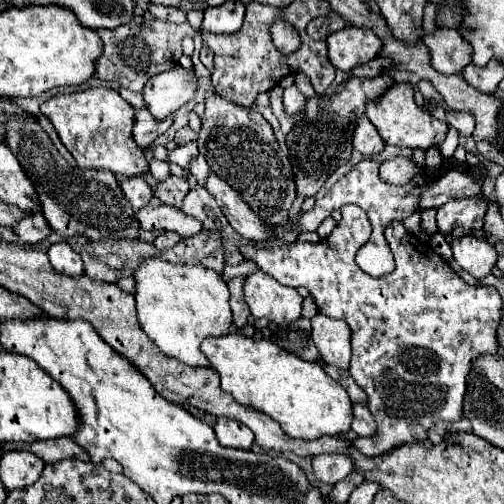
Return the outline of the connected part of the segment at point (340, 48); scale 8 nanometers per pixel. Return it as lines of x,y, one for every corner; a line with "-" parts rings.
344,27
326,39
330,63
350,73
356,65
372,61
380,51
380,41
370,29

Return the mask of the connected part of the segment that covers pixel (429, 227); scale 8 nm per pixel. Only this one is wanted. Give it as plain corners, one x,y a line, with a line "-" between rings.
426,209
424,213
422,213
422,221
420,221
420,227
424,229
424,233
428,233
428,235
434,235
436,233
436,227
434,227
436,223
434,223
434,209

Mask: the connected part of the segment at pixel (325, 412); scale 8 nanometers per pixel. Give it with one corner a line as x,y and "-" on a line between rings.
228,333
224,337
206,337
200,345
202,353
210,361
210,367
220,375
220,385
226,393
234,397
240,405
248,405
260,413
266,413
274,421
278,421
284,431
294,439
320,439
324,435
342,435
350,429
352,423
352,401
348,399
344,387
328,377
320,365
308,363
294,353
280,349
276,343
262,339
254,341
240,333

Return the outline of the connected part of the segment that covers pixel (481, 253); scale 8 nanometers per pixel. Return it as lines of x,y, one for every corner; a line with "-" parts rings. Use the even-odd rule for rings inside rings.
464,235
460,239
452,239
450,245
452,245
454,261
472,277
484,279
486,275
492,273
498,253
488,241
482,241
482,237

